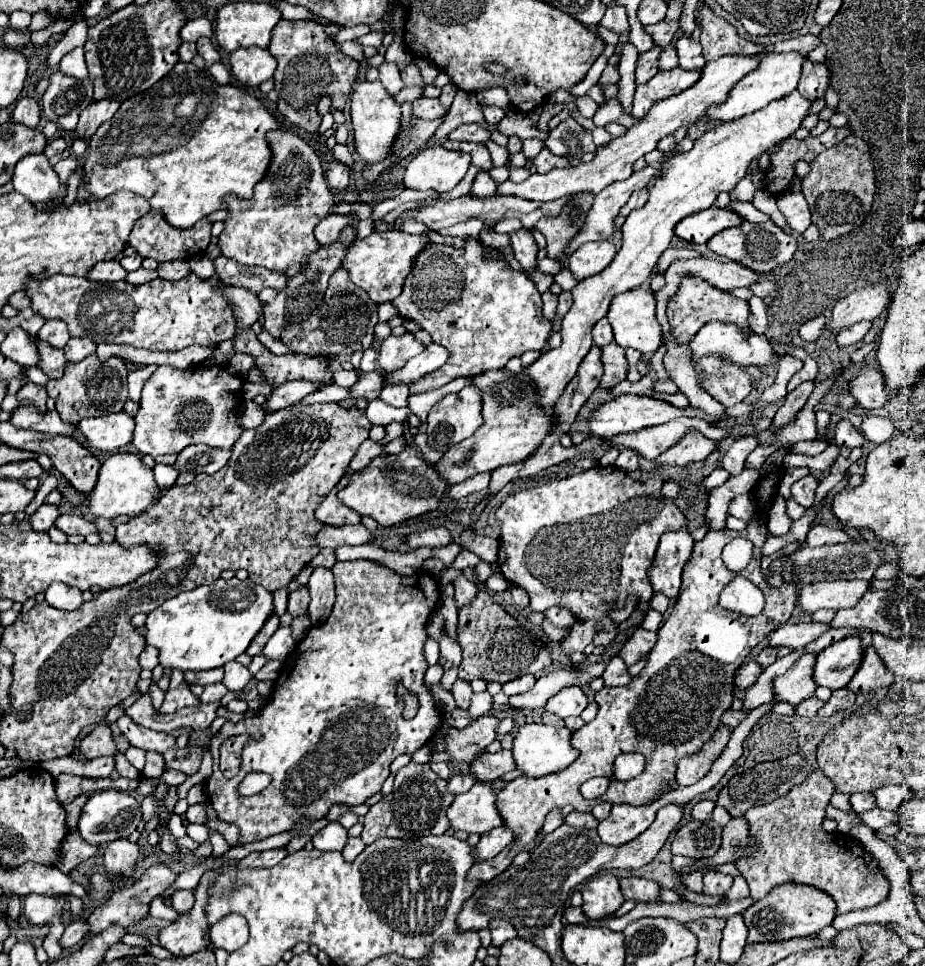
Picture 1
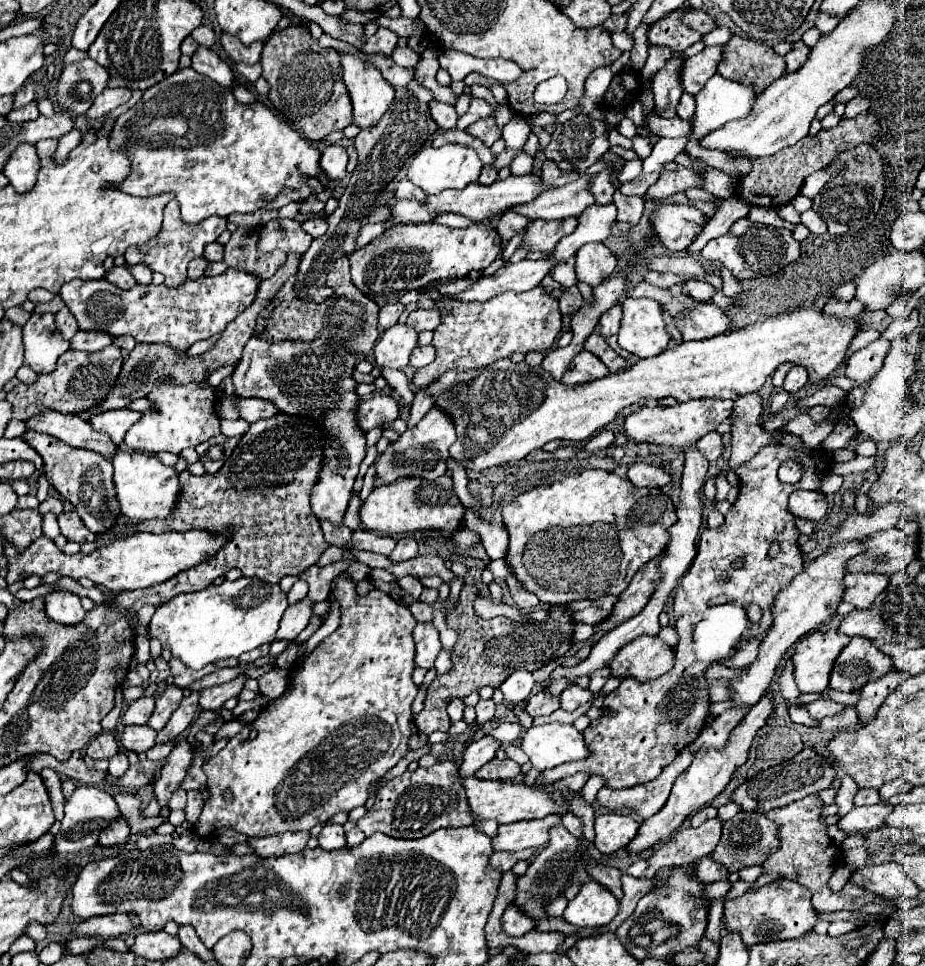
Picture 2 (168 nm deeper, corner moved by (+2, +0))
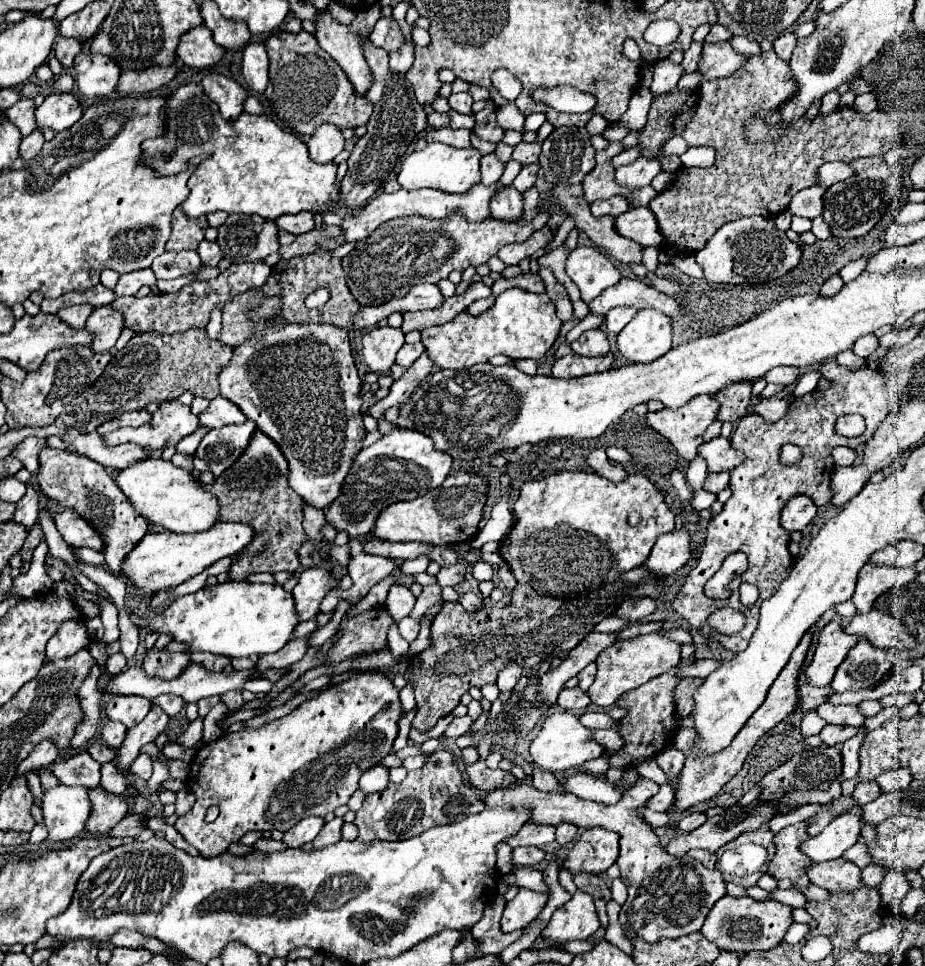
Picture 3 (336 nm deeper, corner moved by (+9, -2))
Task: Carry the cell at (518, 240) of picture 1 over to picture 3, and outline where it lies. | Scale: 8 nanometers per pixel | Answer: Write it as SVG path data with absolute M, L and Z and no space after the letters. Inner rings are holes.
M512 186L502 188L492 198L490 212L492 212L494 220L504 220L504 222L518 220L522 216L522 194Z

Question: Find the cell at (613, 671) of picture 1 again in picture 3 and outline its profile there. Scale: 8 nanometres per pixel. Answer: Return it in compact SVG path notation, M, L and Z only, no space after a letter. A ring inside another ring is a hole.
M590 662L580 674L578 674L578 680L580 680L580 690L588 690L590 686L592 686L592 682L594 682L594 676L596 676L596 662Z

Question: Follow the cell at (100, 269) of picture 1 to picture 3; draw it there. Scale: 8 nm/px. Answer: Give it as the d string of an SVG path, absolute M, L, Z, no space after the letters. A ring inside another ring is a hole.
M150 268L136 270L136 272L120 276L118 284L114 286L114 294L116 296L134 296L142 286L154 286L154 284L156 284L156 276Z

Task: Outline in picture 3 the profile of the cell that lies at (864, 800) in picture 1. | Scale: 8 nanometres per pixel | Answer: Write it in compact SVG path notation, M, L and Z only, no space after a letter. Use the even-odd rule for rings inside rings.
M876 782L858 784L856 790L854 790L854 794L852 794L852 798L856 800L856 804L860 804L860 806L864 806L864 804L876 800L876 796L880 796L880 788L878 788Z

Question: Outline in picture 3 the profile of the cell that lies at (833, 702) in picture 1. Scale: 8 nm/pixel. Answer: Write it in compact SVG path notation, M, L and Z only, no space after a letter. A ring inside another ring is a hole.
M826 724L820 732L820 738L826 746L834 746L840 742L846 742L848 738L852 738L858 732L858 728L854 726L834 726L834 724Z

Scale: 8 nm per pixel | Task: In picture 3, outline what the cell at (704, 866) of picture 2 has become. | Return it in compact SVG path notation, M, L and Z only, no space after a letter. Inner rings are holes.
M690 850L688 856L694 858L694 860L700 860L706 868L714 868L716 866L716 854L712 854L708 850Z

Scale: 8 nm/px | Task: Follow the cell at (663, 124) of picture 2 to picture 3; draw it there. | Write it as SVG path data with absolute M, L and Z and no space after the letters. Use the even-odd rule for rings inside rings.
M698 146L698 148L688 148L684 156L684 168L706 168L714 162L714 150L708 146Z

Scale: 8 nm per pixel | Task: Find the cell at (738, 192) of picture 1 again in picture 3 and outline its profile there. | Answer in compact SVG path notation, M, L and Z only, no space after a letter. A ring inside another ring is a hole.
M752 216L724 224L708 240L708 246L696 252L696 262L704 268L706 280L720 284L762 284L792 270L800 258L802 250L798 244L788 240L786 234L774 226L772 218L764 216Z

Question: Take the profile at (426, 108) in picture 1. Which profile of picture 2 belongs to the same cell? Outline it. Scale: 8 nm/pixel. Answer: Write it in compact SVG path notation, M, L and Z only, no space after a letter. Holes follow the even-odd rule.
M433 100L433 102L429 102L429 110L431 110L435 122L439 124L439 128L447 130L447 128L453 128L453 126L457 124L457 118L459 118L459 116L457 116L457 112L455 112L453 106Z

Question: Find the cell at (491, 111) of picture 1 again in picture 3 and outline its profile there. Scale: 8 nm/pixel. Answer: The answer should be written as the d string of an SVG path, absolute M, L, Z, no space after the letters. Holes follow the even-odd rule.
M460 92L460 94L450 94L448 96L448 104L450 108L454 108L460 114L472 114L472 96L468 92Z

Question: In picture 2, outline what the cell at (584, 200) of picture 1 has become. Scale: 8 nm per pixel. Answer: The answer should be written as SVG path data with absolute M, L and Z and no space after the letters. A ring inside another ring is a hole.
M565 218L563 222L545 222L545 220L535 220L529 230L525 232L523 244L531 252L535 250L551 250L557 246L557 242L571 234L577 228L577 218Z

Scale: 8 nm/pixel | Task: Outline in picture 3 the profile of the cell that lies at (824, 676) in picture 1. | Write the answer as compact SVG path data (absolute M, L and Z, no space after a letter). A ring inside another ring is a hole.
M860 640L838 666L830 686L838 694L866 688L886 676L896 660L898 656L894 650L882 650L872 646L868 640Z

